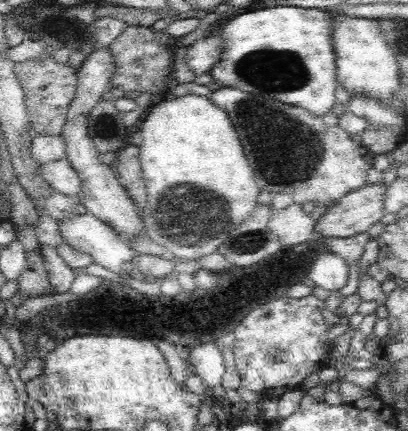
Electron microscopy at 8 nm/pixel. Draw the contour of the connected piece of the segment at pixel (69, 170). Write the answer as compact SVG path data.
M62 158L62 160L56 160L56 162L46 162L46 164L40 165L39 168L44 180L51 185L55 194L61 193L72 198L75 198L78 194L81 180L68 159Z

